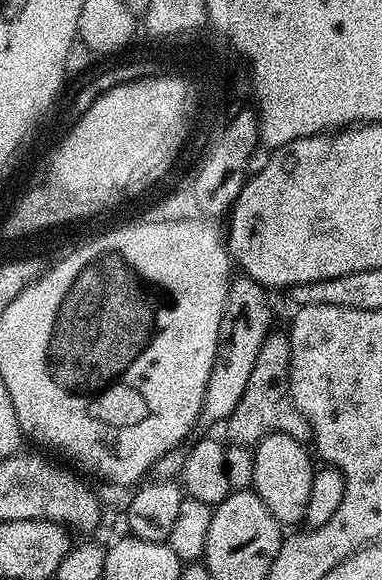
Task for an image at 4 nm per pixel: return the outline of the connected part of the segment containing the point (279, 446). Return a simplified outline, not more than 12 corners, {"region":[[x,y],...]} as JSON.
{"region":[[268,432],[253,448],[252,491],[277,523],[300,525],[314,457]]}

